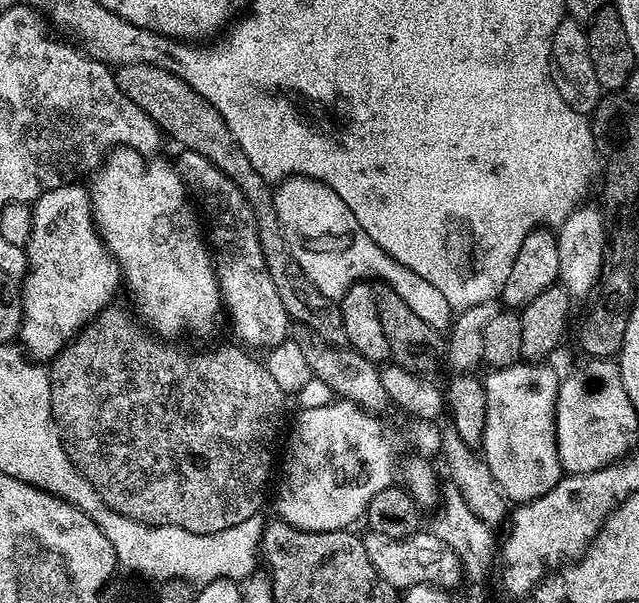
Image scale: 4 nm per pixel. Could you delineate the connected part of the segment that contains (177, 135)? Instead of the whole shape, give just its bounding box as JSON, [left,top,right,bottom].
[115,64,344,345]

